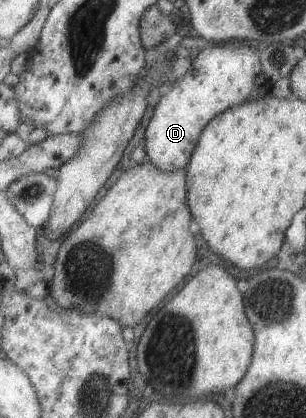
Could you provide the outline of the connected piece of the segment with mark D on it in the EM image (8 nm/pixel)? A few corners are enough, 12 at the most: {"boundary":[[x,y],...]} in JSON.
{"boundary":[[210,44],[146,129],[157,169],[187,168],[212,119],[269,94],[260,48]]}

